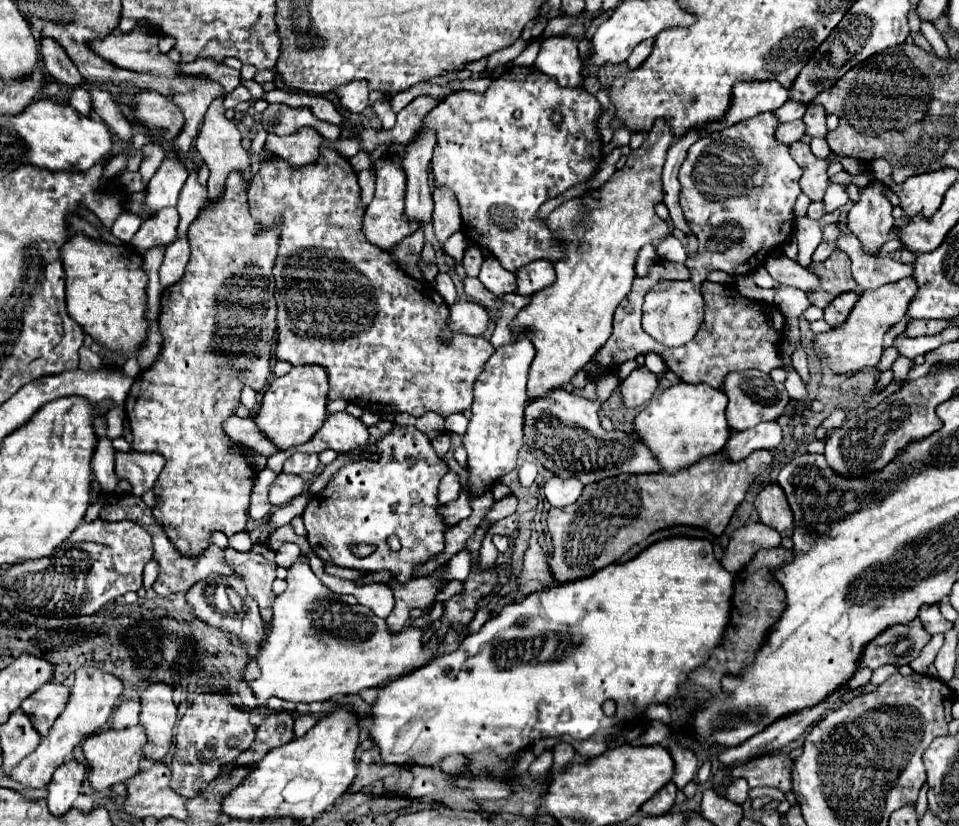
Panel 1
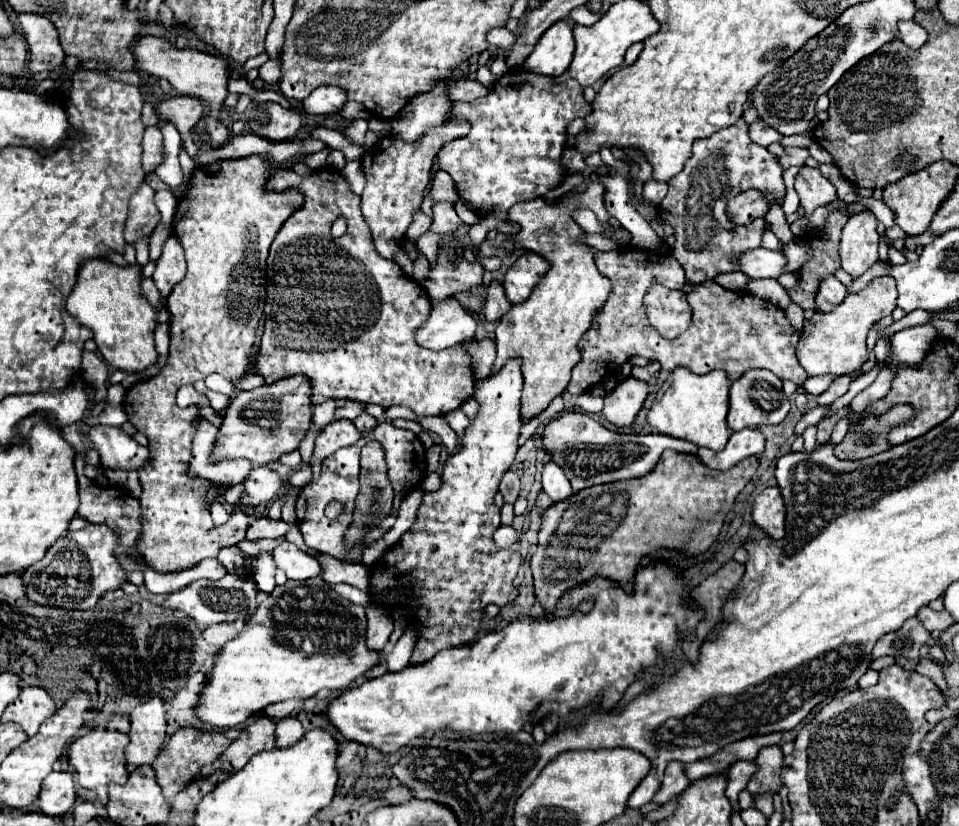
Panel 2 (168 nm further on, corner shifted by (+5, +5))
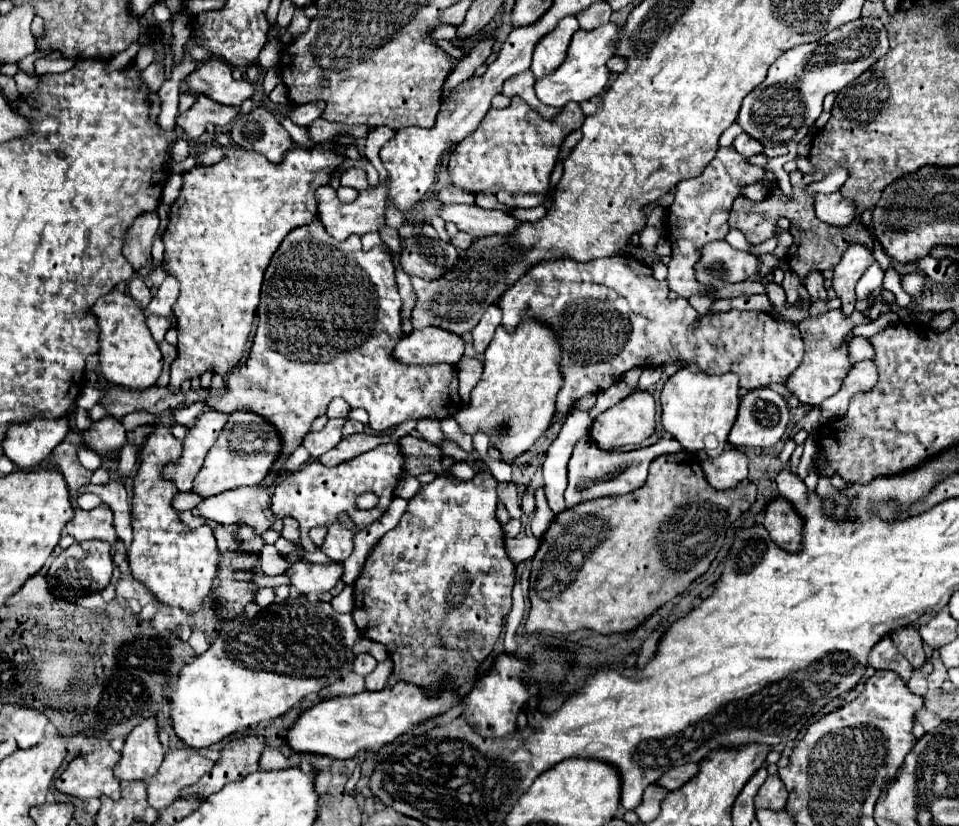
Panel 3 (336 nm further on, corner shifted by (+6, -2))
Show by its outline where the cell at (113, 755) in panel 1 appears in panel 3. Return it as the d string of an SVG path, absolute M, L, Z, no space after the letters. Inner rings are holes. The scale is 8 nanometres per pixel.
M111 747L77 755L55 779L55 789L83 801L101 795L117 799L121 797L121 783L117 781L113 767L119 759L121 753Z

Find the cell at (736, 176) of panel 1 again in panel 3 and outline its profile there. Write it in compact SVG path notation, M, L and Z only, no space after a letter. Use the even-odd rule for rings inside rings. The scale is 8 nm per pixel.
M719 147L715 159L703 169L703 173L695 179L687 179L681 181L675 189L675 201L669 207L667 219L665 219L665 237L671 243L671 261L669 261L669 287L671 291L675 291L679 297L689 299L691 295L707 295L711 293L711 287L703 287L697 285L697 277L693 273L695 263L701 259L701 247L711 243L711 241L721 241L725 239L729 225L727 225L727 217L731 211L731 203L737 195L741 195L741 191L747 185L753 183L761 183L763 181L763 167L751 165L745 157L741 157L737 153L737 149L733 147Z

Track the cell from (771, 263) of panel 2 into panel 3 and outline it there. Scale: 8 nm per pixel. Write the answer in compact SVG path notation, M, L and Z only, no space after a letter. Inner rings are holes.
M713 241L701 249L701 261L695 269L701 285L713 283L715 287L723 287L725 283L739 283L759 275L759 267L759 257L737 251L727 241Z

